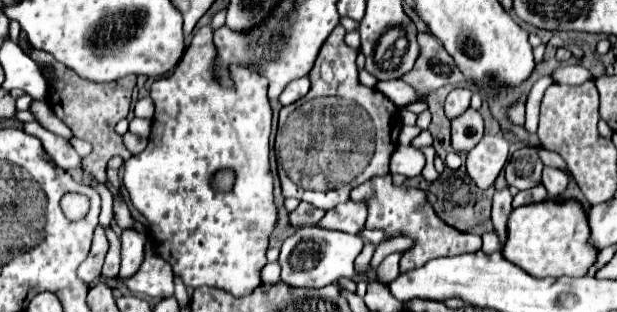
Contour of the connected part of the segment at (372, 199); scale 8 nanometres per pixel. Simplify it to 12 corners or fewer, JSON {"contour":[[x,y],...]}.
{"contour":[[390,175],[350,191],[368,203],[366,229],[416,239],[400,273],[474,253],[480,235],[450,229],[420,189]]}

